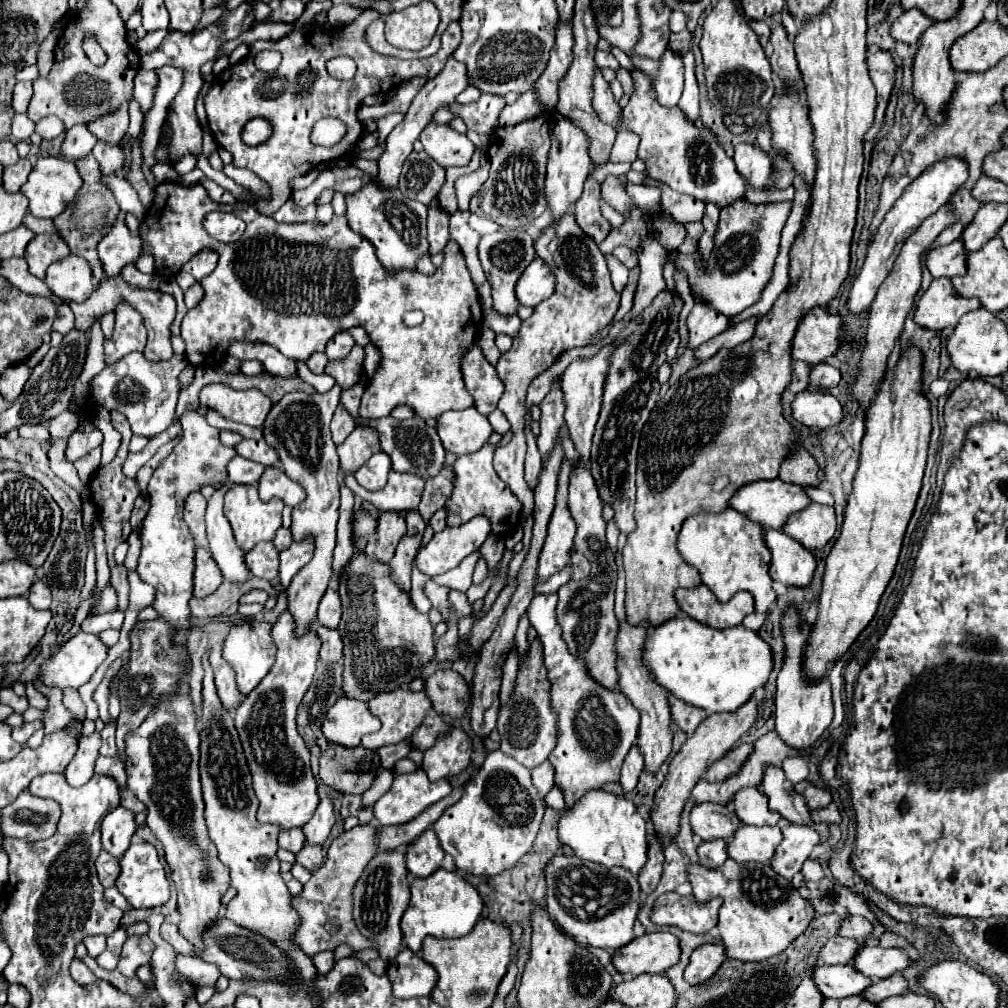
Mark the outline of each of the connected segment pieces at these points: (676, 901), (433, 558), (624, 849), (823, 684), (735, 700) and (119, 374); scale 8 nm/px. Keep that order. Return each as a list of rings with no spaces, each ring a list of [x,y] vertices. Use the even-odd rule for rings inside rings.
[[[672,891],[656,899],[652,921],[656,925],[674,925],[692,933],[708,933],[718,923],[720,905],[720,899],[696,903],[692,895],[678,895]]]
[[[484,515],[472,517],[460,527],[446,527],[434,533],[432,541],[418,551],[418,567],[428,577],[454,569],[464,557],[478,551],[490,533],[490,521]]]
[[[602,789],[586,793],[576,807],[566,809],[560,815],[558,823],[558,837],[564,845],[568,845],[578,857],[592,857],[588,861],[596,861],[604,867],[624,867],[634,877],[638,877],[640,869],[648,861],[648,833],[646,833],[646,821],[638,813],[636,805],[624,797],[616,797],[612,793],[606,793]],[[608,845],[604,853],[594,853],[596,847]]]
[[[794,607],[786,609],[786,615],[782,619],[782,631],[784,631],[784,643],[786,643],[786,659],[782,665],[782,671],[778,673],[778,691],[774,697],[776,703],[776,733],[778,737],[792,749],[808,749],[812,747],[818,737],[828,729],[834,709],[832,709],[832,697],[830,697],[830,683],[828,679],[822,679],[818,683],[808,683],[802,673],[802,649],[806,645],[806,637],[800,633],[798,627],[800,619]]]
[[[678,615],[652,629],[644,647],[644,661],[654,679],[672,695],[708,713],[736,711],[758,687],[764,687],[774,667],[772,649],[744,625],[712,629],[688,615]]]
[[[128,353],[92,379],[92,401],[98,409],[116,409],[126,415],[136,435],[154,437],[178,421],[178,376],[187,365],[185,355],[174,354],[168,361],[154,362],[148,361],[142,353]]]

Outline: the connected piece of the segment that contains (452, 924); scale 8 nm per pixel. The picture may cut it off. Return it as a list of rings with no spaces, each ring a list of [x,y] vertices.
[[[438,869],[424,879],[414,879],[410,891],[412,891],[412,901],[402,915],[400,927],[408,949],[416,953],[422,949],[422,941],[426,935],[446,937],[446,939],[464,937],[466,933],[472,931],[484,909],[484,901],[478,895],[478,891],[460,875],[446,869]]]

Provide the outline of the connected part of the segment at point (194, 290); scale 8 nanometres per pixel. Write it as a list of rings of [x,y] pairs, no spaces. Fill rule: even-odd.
[[[196,281],[186,293],[184,293],[184,301],[186,301],[186,307],[188,309],[192,309],[192,307],[196,307],[198,305],[198,301],[204,297],[204,289],[202,289],[202,285]]]

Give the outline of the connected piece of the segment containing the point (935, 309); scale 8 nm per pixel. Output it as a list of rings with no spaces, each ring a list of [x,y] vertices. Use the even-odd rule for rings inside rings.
[[[940,277],[940,279],[934,279],[932,285],[926,289],[926,293],[920,297],[914,321],[922,327],[936,329],[936,331],[942,331],[948,327],[954,329],[962,315],[980,307],[982,303],[978,299],[962,297],[954,289],[948,277]]]

